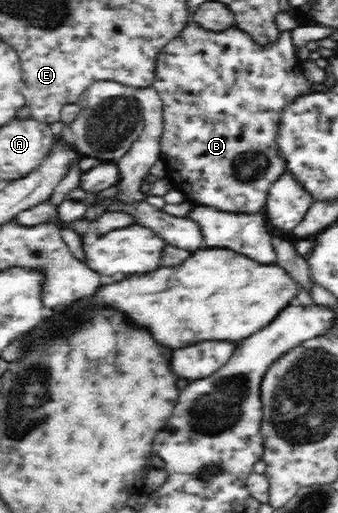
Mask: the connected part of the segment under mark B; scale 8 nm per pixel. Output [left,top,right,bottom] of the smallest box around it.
[153,21,312,215]

